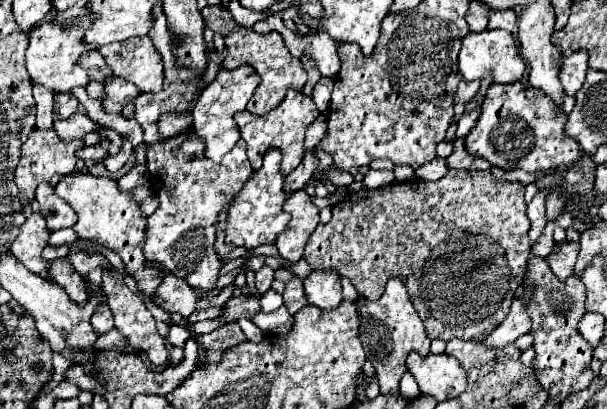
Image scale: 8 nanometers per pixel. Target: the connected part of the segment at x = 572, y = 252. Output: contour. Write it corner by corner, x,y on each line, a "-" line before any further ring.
568,241
568,243
556,245
556,249
546,257
550,269
554,271
554,275
560,281
566,281
568,277
574,275
574,265
576,265
578,253
580,253
580,245

